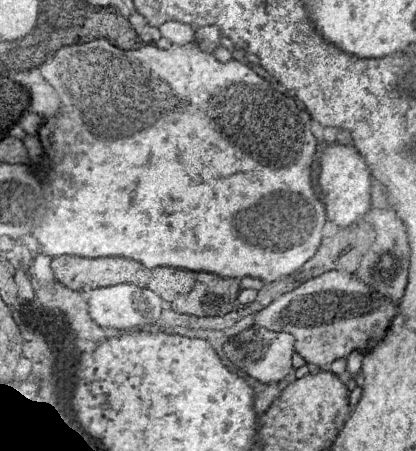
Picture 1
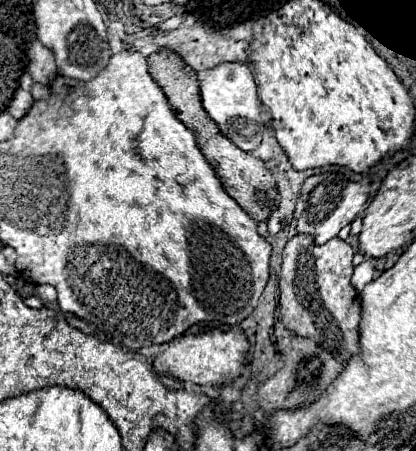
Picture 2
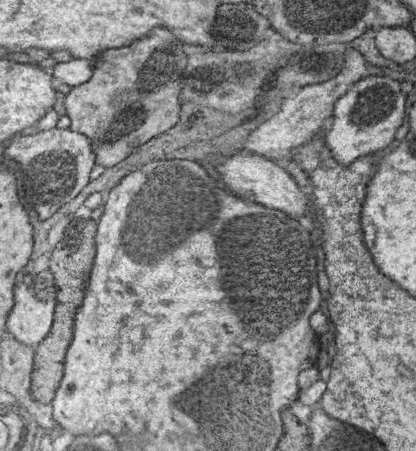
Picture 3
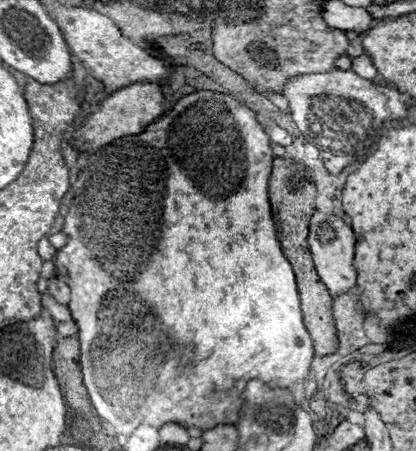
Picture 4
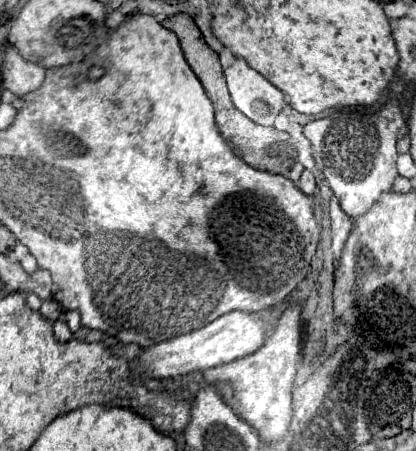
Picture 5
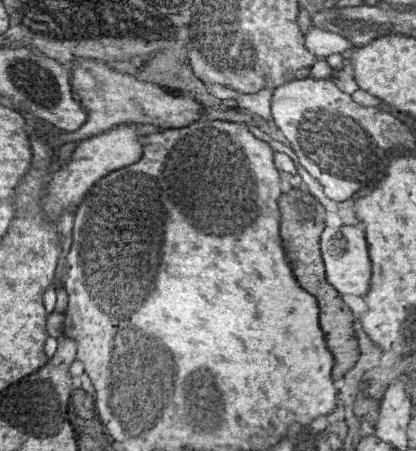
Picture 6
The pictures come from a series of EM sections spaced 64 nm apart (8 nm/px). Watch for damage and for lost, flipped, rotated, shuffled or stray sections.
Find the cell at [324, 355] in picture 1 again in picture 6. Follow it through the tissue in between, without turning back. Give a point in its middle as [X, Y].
[240, 35]

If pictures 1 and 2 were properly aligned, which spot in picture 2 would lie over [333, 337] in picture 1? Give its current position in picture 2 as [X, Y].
[331, 272]

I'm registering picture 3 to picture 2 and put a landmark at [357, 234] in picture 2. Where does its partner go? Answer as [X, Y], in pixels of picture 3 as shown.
[52, 111]

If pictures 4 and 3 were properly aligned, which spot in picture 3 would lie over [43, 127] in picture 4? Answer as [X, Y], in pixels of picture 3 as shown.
[351, 208]

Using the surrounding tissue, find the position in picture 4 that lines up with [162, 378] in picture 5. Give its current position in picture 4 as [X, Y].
[67, 131]

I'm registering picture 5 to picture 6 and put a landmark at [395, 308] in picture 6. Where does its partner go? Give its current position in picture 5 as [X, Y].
[240, 30]

